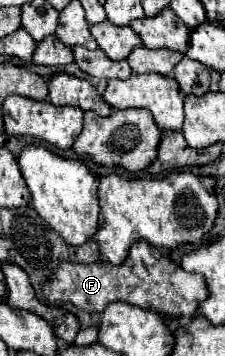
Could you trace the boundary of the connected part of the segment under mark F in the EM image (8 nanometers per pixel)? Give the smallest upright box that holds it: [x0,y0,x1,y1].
[43,241,209,317]

